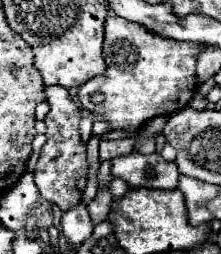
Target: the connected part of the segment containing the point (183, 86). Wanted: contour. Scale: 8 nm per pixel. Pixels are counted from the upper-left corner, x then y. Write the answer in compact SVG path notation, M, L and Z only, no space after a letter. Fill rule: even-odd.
M108 16L104 30L106 70L104 74L82 84L78 90L78 98L86 110L100 114L112 126L112 130L136 132L148 120L176 114L188 106L198 86L196 58L202 44L160 38L148 32L144 26L120 16ZM96 90L104 94L102 104L94 104L90 100Z

